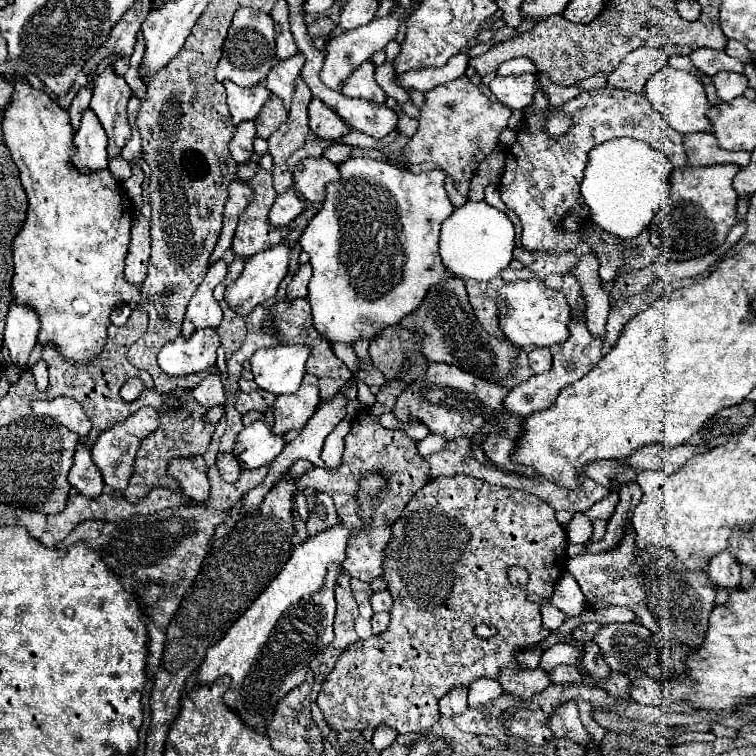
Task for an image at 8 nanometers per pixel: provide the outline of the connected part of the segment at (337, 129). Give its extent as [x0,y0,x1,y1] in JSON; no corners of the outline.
[308,98,348,140]

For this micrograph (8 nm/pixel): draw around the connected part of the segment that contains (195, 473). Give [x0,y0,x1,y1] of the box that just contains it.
[168,456,210,502]

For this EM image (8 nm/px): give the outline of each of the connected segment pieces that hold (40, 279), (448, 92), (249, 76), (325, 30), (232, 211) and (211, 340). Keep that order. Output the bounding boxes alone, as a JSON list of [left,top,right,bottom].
[[4,78,140,366],[396,76,510,182],[216,8,278,86],[308,16,336,38],[210,180,252,264],[158,328,220,376]]

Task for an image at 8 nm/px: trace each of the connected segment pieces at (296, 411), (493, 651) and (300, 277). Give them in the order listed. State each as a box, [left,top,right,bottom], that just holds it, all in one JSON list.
[[272,374,320,436],[316,474,568,734],[286,264,312,302]]

